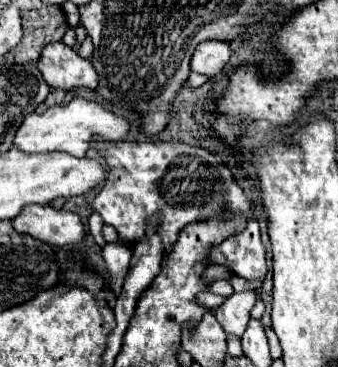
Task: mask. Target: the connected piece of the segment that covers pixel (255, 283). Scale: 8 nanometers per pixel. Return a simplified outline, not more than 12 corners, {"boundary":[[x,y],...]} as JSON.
{"boundary":[[233,275],[228,281],[234,292],[261,288],[264,279],[248,281]]}

